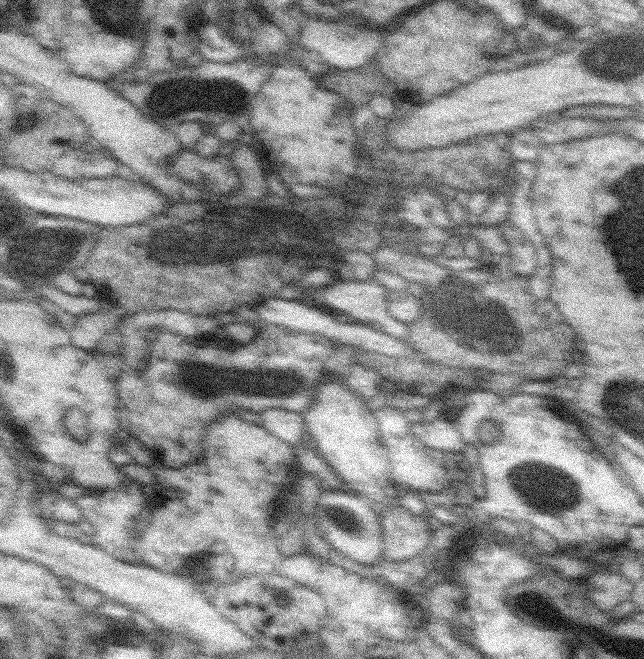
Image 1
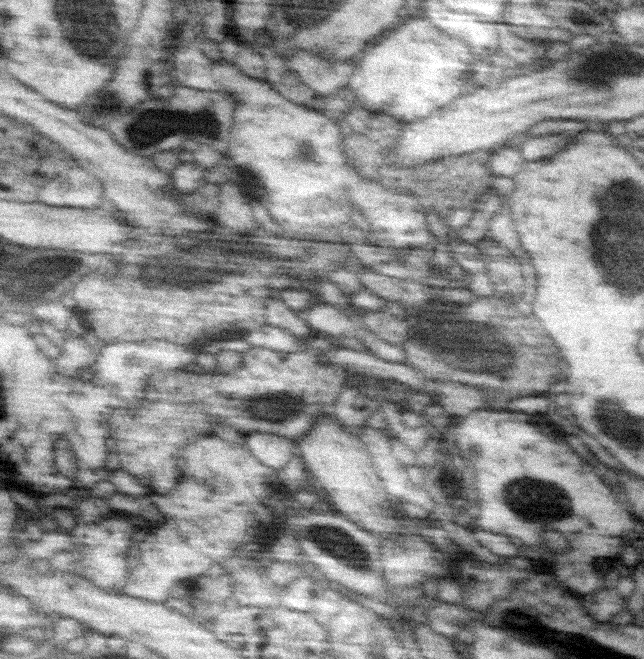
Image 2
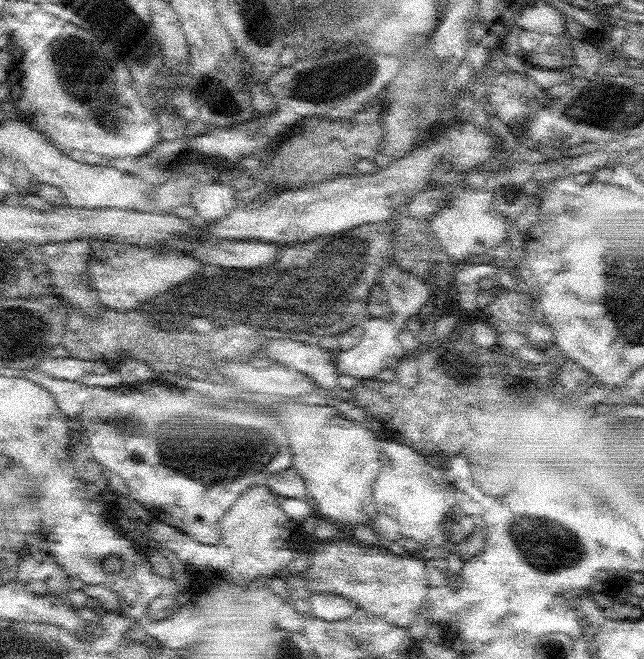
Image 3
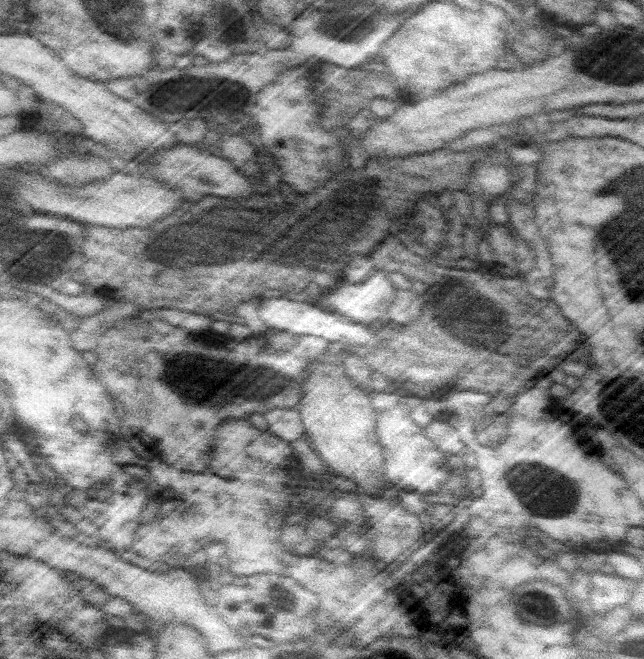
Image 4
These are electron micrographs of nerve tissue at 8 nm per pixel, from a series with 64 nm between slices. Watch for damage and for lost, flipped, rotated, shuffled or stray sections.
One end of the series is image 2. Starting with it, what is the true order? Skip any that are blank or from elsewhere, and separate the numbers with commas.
2, 1, 4, 3

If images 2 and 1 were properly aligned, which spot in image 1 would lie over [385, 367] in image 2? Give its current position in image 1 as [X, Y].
[399, 346]

